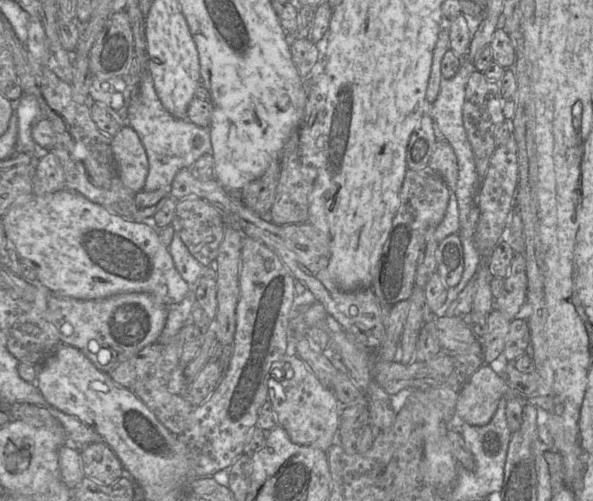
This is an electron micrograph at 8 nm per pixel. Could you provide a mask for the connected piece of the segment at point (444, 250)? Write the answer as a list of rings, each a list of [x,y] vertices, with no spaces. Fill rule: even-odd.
[[[451,234],[436,248],[437,273],[447,287],[456,286],[464,270],[463,247],[458,234]]]

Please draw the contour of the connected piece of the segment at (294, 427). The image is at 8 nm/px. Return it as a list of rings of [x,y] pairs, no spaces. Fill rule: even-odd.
[[[289,348],[286,355],[272,367],[267,387],[268,401],[275,411],[276,422],[286,430],[294,443],[327,452],[338,440],[342,405],[333,392],[325,387]]]

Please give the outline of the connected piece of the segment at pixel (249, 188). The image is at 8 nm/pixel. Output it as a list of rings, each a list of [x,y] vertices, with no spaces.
[[[275,160],[261,177],[243,187],[243,205],[259,216],[267,215],[275,200],[280,170],[280,161]]]

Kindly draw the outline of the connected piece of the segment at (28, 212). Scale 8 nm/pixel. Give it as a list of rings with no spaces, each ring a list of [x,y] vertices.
[[[66,188],[46,196],[33,193],[19,196],[2,221],[18,255],[34,264],[37,280],[52,293],[80,300],[121,293],[147,293],[168,308],[180,303],[191,289],[175,268],[168,248],[161,243],[157,228],[144,222],[129,221]]]

